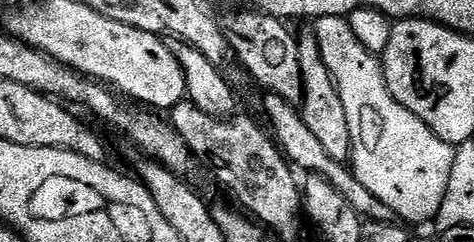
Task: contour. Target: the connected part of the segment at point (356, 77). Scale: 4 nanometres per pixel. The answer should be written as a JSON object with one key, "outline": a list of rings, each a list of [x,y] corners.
{"outline":[[[327,16],[315,21],[314,31],[316,40],[322,50],[322,58],[330,70],[330,74],[336,79],[336,85],[342,98],[342,106],[346,106],[346,122],[350,126],[350,138],[352,139],[352,155],[350,168],[354,175],[385,204],[392,213],[401,221],[412,224],[424,224],[435,221],[440,212],[446,192],[450,186],[450,176],[454,170],[456,148],[448,144],[442,138],[438,138],[421,122],[406,106],[399,104],[390,94],[390,90],[384,81],[384,69],[381,61],[373,53],[358,42],[357,35],[343,16]]]}

